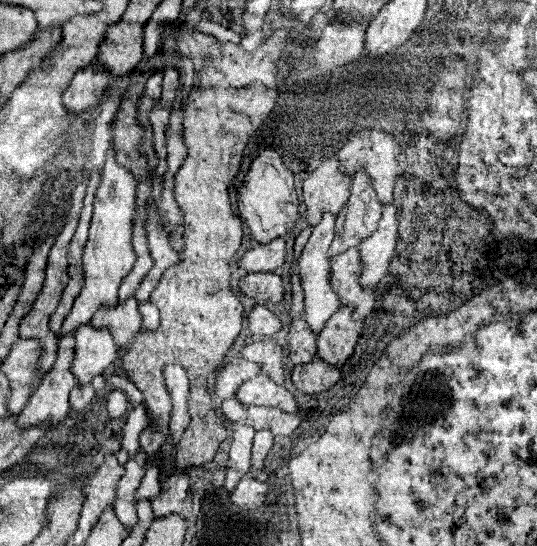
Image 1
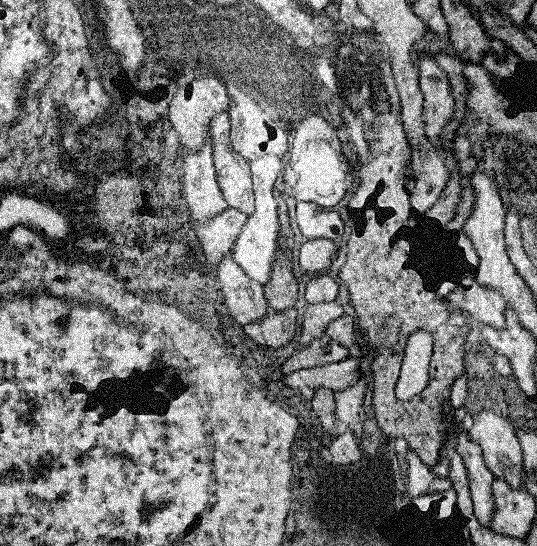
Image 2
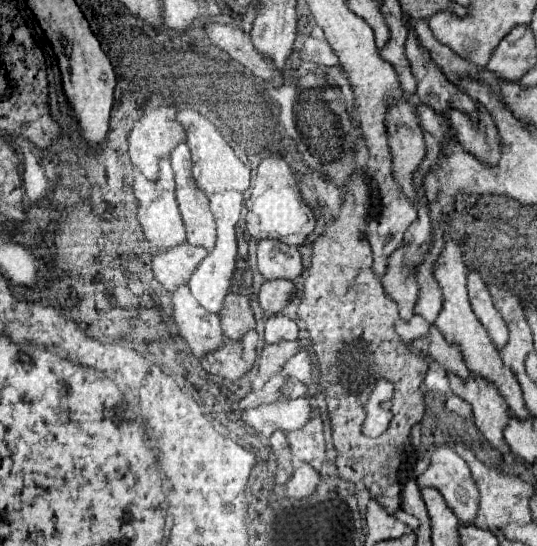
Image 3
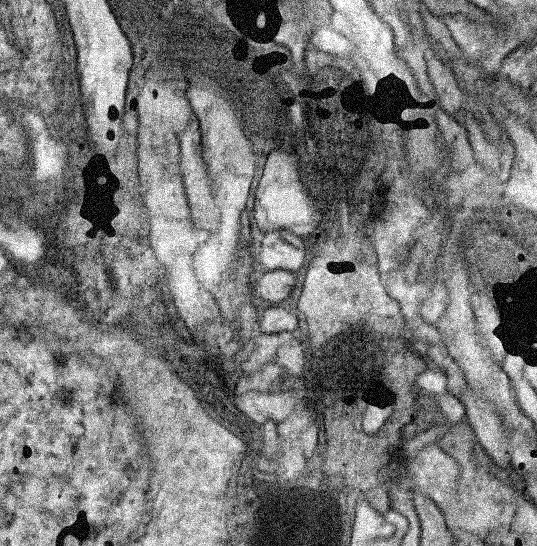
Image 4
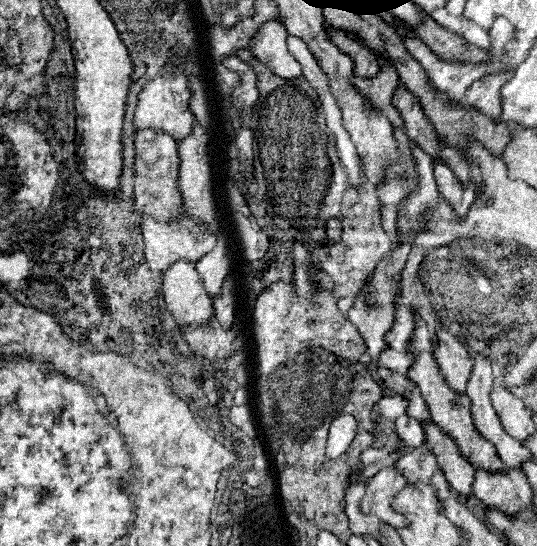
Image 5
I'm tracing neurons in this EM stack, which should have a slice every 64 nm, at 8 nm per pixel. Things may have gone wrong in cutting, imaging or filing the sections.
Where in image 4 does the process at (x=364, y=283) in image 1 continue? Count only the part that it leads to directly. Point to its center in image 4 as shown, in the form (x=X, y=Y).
(x=163, y=191)

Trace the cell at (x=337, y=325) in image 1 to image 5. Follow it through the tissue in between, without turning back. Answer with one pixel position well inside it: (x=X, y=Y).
(x=192, y=309)

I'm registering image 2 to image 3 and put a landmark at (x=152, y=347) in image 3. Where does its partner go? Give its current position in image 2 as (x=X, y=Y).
(x=191, y=308)

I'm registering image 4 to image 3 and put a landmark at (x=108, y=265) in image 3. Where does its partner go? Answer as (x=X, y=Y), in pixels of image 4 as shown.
(x=112, y=245)

